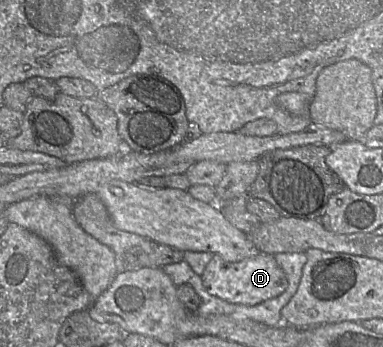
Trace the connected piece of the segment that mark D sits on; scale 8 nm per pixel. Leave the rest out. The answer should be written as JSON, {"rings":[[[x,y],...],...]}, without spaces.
{"rings":[[[259,252],[239,262],[226,262],[214,254],[201,275],[205,290],[212,296],[232,304],[247,306],[257,305],[263,301],[282,294],[288,286],[284,271],[276,262],[274,255]]]}

